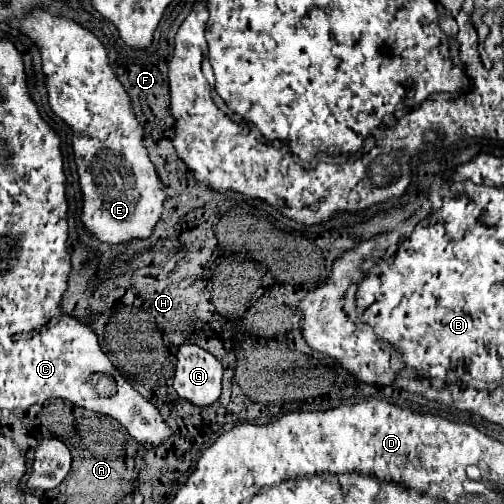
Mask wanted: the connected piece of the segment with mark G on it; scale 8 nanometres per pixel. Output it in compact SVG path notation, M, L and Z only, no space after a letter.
M183 344L177 350L173 388L197 406L209 406L221 396L221 362L197 344Z

